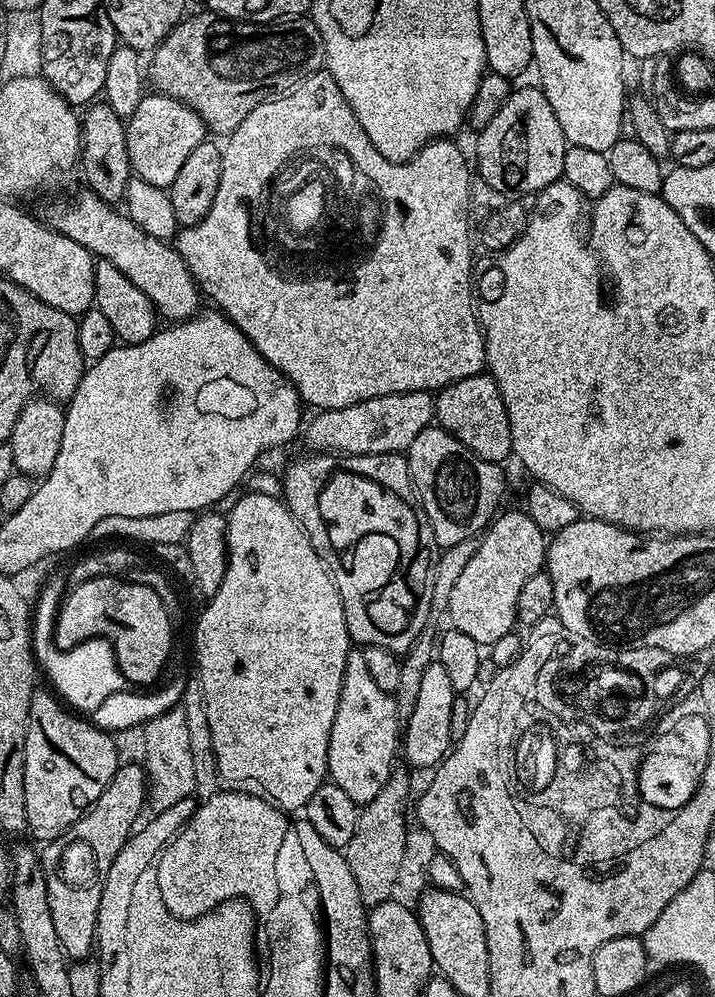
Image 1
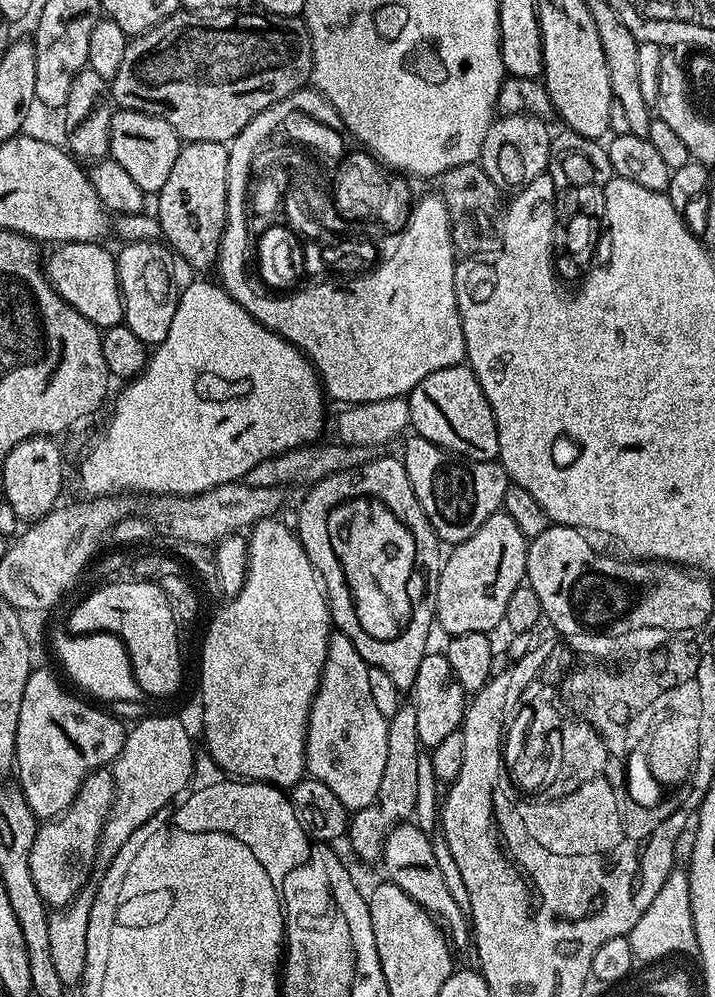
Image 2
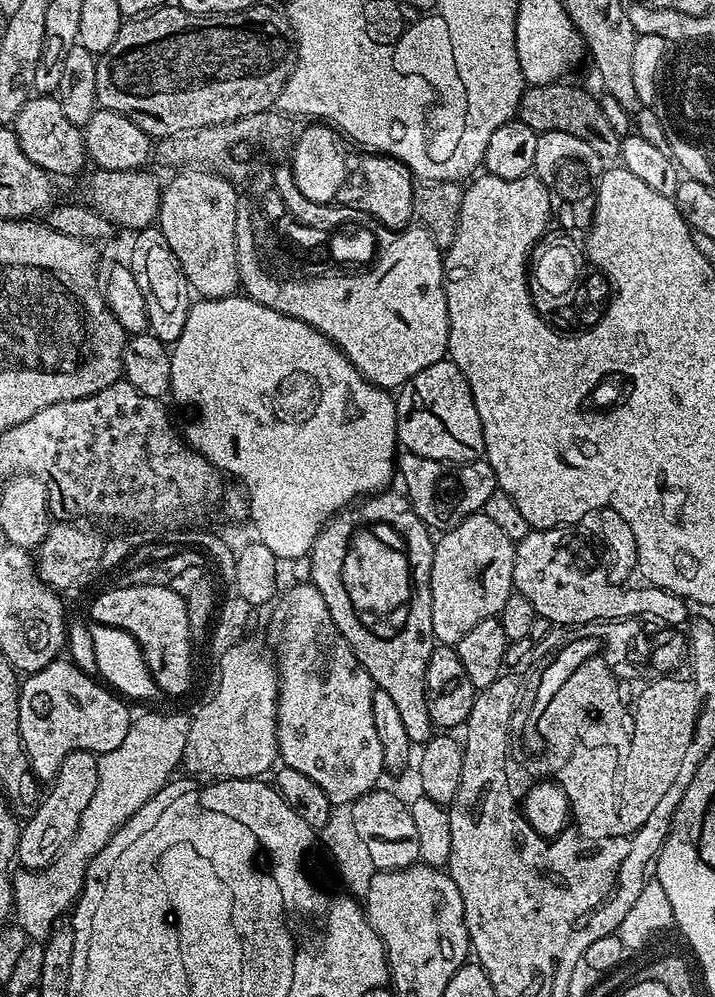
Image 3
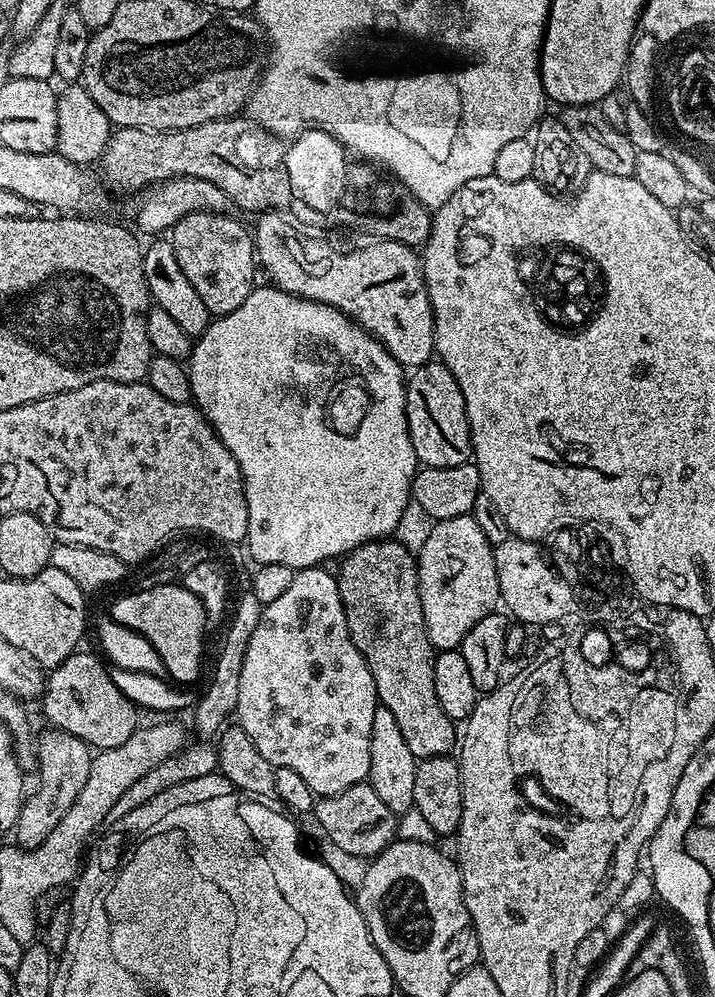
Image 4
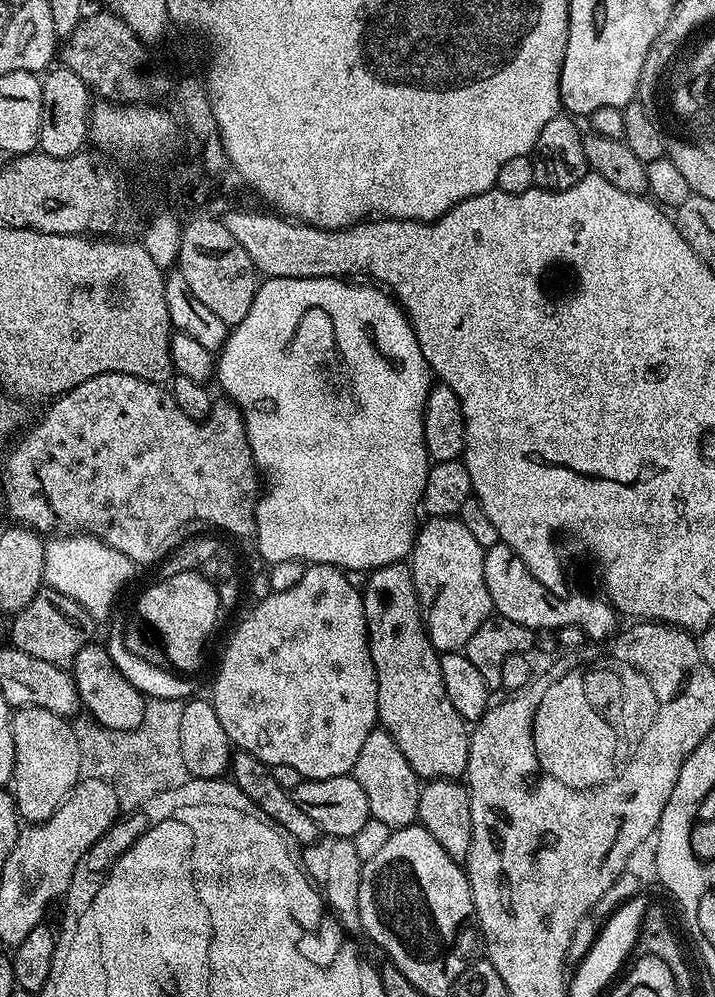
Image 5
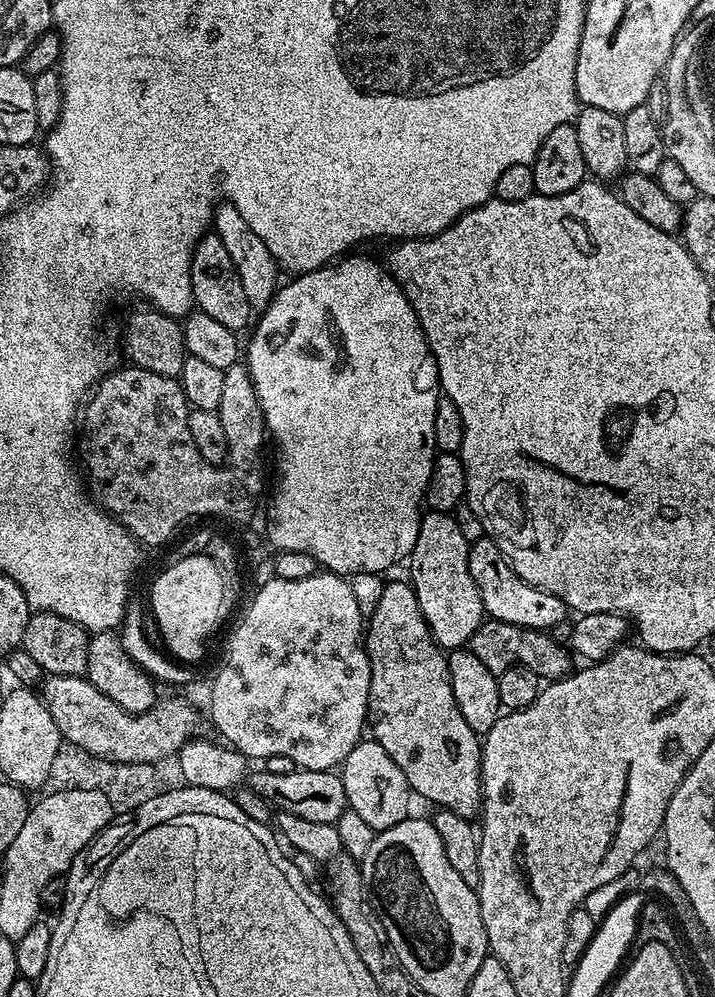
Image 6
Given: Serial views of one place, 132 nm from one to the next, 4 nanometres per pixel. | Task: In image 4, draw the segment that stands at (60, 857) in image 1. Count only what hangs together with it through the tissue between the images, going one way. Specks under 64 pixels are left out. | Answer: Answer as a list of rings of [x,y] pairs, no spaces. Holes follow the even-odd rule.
[[[47,730],[39,733],[35,741],[36,759],[35,767],[40,767],[40,785],[36,789],[27,793],[26,799],[20,813],[16,819],[14,829],[15,843],[22,848],[37,848],[62,822],[62,814],[74,806],[74,798],[78,798],[78,793],[82,791],[82,786],[86,786],[86,778],[90,774],[90,766],[94,755],[93,749],[89,745],[82,743],[74,734],[66,734],[59,730]]]

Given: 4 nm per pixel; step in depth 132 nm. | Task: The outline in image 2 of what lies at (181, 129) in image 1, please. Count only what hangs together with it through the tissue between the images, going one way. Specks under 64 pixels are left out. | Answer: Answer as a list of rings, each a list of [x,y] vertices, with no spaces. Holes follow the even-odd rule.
[[[116,110],[108,121],[108,152],[110,159],[118,162],[145,194],[159,194],[162,186],[166,186],[166,178],[174,166],[174,158],[178,158],[182,141],[180,136],[166,122],[157,116],[145,112]]]

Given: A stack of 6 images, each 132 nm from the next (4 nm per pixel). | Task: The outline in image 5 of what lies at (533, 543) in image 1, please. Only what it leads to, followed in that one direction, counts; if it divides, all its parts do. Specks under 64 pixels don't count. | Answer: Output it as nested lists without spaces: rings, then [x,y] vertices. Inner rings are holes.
[[[437,516],[425,521],[419,525],[410,553],[416,596],[426,613],[428,637],[437,652],[459,652],[494,612],[490,590],[486,590],[485,548],[478,546],[458,518]]]

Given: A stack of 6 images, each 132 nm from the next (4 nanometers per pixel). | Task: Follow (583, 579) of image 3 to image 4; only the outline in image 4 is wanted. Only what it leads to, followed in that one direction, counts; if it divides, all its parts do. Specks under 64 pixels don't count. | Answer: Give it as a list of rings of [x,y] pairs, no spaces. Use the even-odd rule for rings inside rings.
[[[509,538],[494,548],[494,566],[498,570],[498,590],[503,607],[525,626],[539,626],[548,620],[560,620],[570,607],[566,584],[552,575],[545,549],[540,547],[534,540]]]

